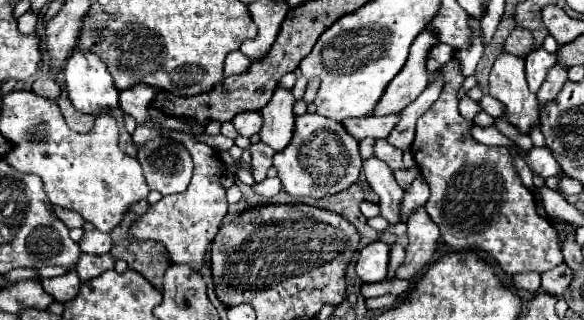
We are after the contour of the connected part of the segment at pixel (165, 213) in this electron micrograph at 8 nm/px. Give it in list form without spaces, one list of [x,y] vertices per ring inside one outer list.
[[[139,125],[135,129],[133,141],[135,141],[135,145],[141,145],[157,135],[167,135],[167,137],[175,137],[177,141],[183,141],[183,145],[189,149],[193,163],[195,163],[193,179],[185,193],[163,197],[159,203],[151,205],[147,209],[147,213],[131,227],[131,233],[137,239],[161,241],[167,247],[173,263],[187,263],[187,265],[193,265],[195,269],[201,269],[207,249],[209,249],[213,237],[217,235],[223,217],[227,215],[225,189],[219,183],[221,175],[225,173],[225,165],[219,159],[217,151],[213,151],[209,145],[205,145],[201,141],[195,141],[191,135],[183,135],[183,133],[175,133],[175,131],[159,131],[159,129]]]

